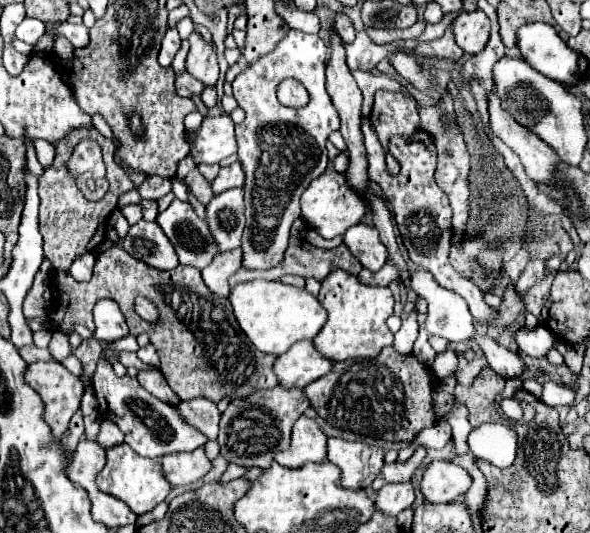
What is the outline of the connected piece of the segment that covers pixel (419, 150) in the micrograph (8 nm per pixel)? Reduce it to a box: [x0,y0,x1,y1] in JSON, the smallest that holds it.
[362,120,496,320]

